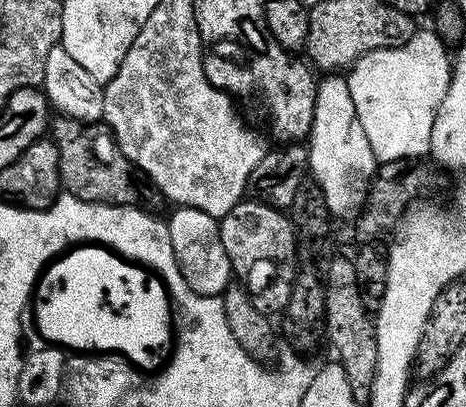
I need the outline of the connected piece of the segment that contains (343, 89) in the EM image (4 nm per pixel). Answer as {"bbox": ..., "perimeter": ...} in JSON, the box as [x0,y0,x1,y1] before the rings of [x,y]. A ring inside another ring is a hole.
{"bbox":[307,73,379,216],"perimeter":[[[331,73],[318,80],[313,125],[307,143],[308,172],[322,189],[328,210],[336,216],[358,212],[367,199],[367,191],[379,163],[375,159],[367,133],[356,117],[346,76]]]}

